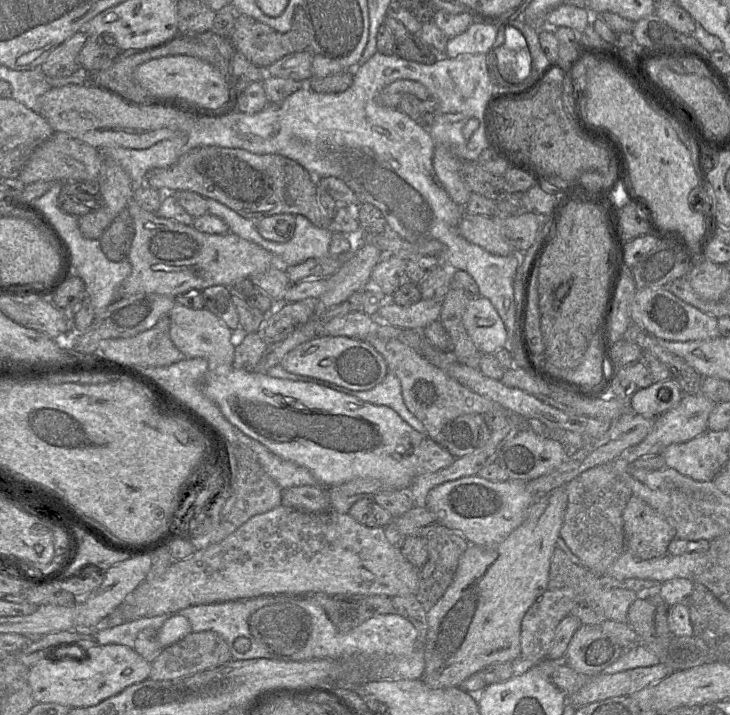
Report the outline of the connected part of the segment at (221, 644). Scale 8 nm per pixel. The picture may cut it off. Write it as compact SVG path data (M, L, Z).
M214 631L191 632L184 638L164 648L151 662L149 679L172 680L217 667L231 660L230 649L223 637Z

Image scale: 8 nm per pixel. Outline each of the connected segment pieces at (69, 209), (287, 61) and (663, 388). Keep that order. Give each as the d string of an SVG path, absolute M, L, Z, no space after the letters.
M79 181L63 185L58 206L64 212L80 217L104 206L97 183Z
M310 51L295 52L284 56L266 68L268 76L290 78L307 83L312 76L313 53Z
M672 378L654 382L632 396L630 410L644 417L657 417L676 406L683 395Z

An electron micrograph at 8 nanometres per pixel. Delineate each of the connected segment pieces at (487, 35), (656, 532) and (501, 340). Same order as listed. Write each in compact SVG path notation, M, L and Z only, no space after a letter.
M475 21L463 33L449 38L444 56L456 58L462 54L487 54L498 34L498 25Z
M632 495L623 511L626 549L635 557L654 559L668 553L674 529L646 502Z
M484 297L470 299L463 314L464 328L483 354L506 347L507 330L493 304Z

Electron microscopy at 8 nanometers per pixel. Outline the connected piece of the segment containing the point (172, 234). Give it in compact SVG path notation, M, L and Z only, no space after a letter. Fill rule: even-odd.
M133 191L126 209L133 219L135 234L127 258L131 273L117 289L117 299L136 294L177 298L189 291L203 291L212 286L231 287L239 280L250 279L271 268L285 270L280 257L235 234L206 234L144 210L135 201Z

